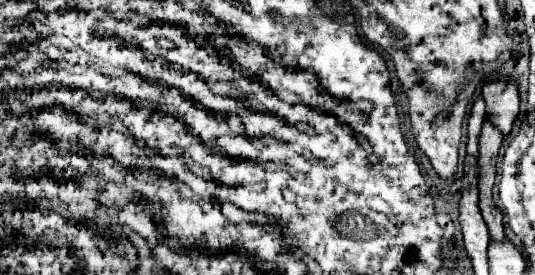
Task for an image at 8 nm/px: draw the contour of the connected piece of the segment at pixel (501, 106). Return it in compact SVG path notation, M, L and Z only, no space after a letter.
M490 82L482 88L482 98L486 102L486 120L500 130L502 136L508 136L518 114L518 84L516 82Z

